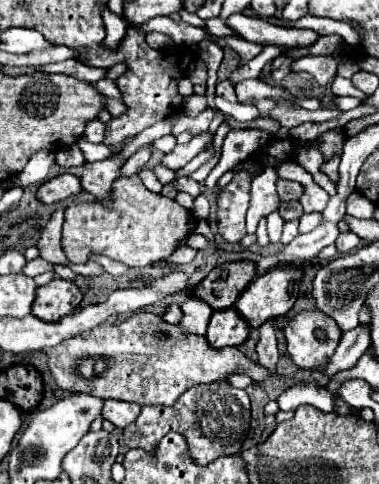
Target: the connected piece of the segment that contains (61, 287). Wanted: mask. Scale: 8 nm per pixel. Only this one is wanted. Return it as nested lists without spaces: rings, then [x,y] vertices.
[[[66,279],[50,281],[44,287],[36,289],[36,299],[32,303],[32,315],[42,321],[60,321],[62,317],[76,311],[82,301],[82,291]]]

